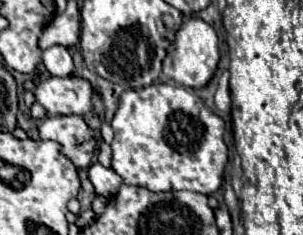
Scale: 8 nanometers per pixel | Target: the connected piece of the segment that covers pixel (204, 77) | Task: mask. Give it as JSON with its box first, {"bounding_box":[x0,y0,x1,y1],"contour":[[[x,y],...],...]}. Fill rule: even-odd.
{"bounding_box":[163,16,219,90],"contour":[[[191,16],[177,30],[171,48],[167,48],[167,56],[163,60],[163,74],[171,82],[197,90],[197,88],[203,88],[209,84],[211,76],[215,74],[217,62],[219,62],[219,38],[217,38],[213,26],[209,26],[207,22],[203,22],[197,16]]]}

